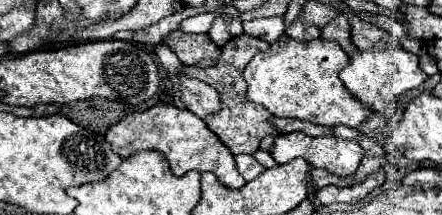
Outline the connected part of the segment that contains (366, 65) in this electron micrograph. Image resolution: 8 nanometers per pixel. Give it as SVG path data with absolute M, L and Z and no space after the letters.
M398 39L386 43L384 49L370 49L370 51L358 51L354 57L350 57L350 63L346 69L340 71L340 79L348 87L352 95L356 95L362 103L366 103L372 111L392 111L396 105L396 97L400 97L404 91L418 87L426 81L426 73L420 69L420 59L414 53L408 53Z

